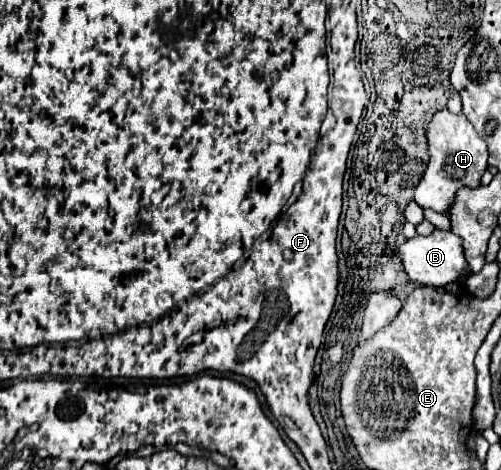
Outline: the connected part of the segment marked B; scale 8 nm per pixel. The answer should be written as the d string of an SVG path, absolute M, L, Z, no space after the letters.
M433 230L429 236L415 236L411 240L405 240L399 246L399 256L401 256L401 264L405 274L421 284L421 286L429 286L429 288L439 288L445 286L449 282L455 282L459 278L461 272L467 272L467 262L463 258L463 248L461 248L461 238L445 232L445 230Z

